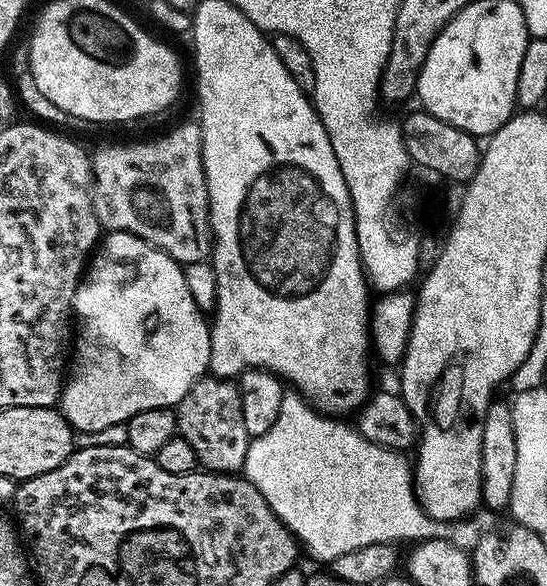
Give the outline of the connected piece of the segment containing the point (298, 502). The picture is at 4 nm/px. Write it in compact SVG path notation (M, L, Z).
M298 392L284 393L281 400L280 415L277 416L277 422L273 424L273 428L264 435L257 435L252 437L249 448L245 452L245 464L242 468L242 473L245 475L247 481L253 484L253 488L257 488L257 492L261 492L261 496L265 496L265 500L269 504L269 508L273 508L273 512L279 519L286 524L288 530L295 535L296 539L301 543L302 549L307 550L316 558L317 561L323 564L330 564L337 556L341 556L344 552L354 552L356 548L369 548L369 544L385 544L390 542L392 544L400 544L399 542L410 543L412 540L426 540L429 538L446 538L447 541L456 544L474 544L485 533L485 527L478 522L478 517L471 516L466 520L457 522L437 522L429 518L423 505L420 504L419 498L415 495L415 479L413 477L413 466L410 461L406 462L404 455L398 450L390 450L381 444L373 444L369 440L365 440L365 436L361 436L359 431L355 429L354 425L345 423L335 416L328 416L320 414L302 394Z

